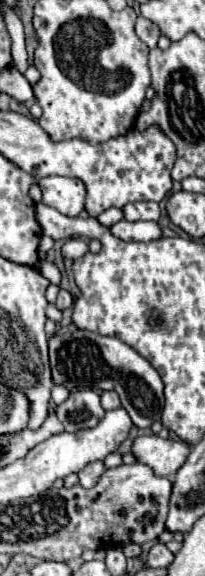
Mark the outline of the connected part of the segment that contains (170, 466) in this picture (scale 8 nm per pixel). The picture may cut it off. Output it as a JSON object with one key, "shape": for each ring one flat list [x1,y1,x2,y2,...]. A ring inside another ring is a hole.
{"shape":[[137,436,131,446,133,456,137,462,147,464,157,476,169,476,183,466,183,460,189,454,187,442,175,442,167,438,151,436]]}

